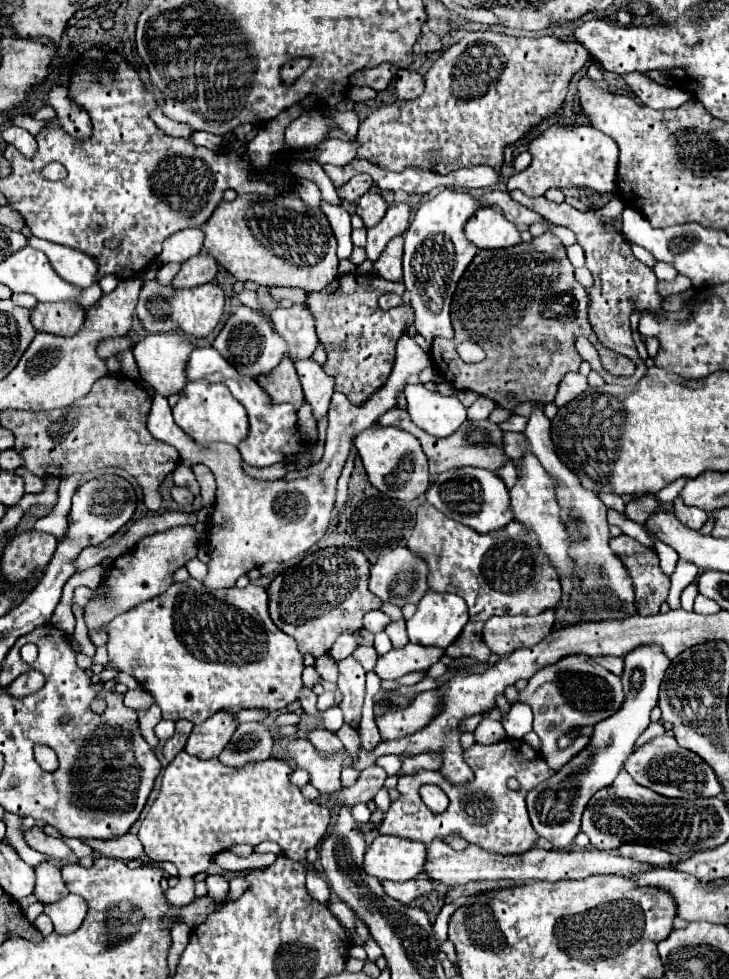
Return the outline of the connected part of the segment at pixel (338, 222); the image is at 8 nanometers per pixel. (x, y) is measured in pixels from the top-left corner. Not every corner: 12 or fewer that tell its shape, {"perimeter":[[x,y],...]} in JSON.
{"perimeter":[[321,203],[337,239],[337,257],[351,255],[351,215]]}

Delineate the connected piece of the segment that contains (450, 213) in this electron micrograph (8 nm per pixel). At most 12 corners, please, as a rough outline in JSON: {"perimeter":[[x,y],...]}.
{"perimeter":[[443,189],[403,233],[415,329],[453,337],[451,297],[481,203]]}

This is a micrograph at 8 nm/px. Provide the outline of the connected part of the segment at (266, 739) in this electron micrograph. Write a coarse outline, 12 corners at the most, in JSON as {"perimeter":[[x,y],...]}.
{"perimeter":[[243,723],[219,753],[227,767],[269,759],[273,733]]}

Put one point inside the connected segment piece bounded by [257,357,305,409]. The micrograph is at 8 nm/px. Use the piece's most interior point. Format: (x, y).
(282, 384)

